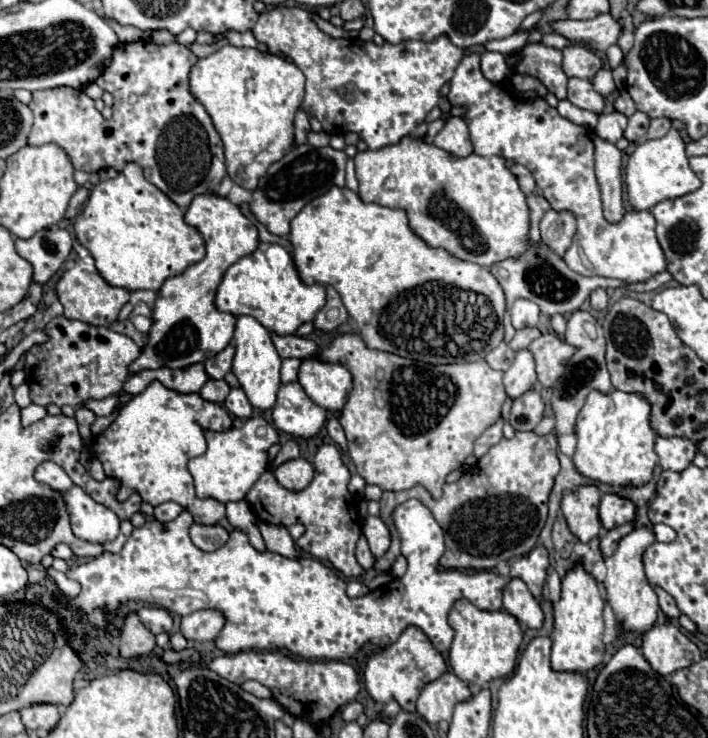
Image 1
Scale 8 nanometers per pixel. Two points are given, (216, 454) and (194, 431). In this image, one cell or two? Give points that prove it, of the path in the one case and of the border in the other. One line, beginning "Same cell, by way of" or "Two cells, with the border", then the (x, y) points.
Two cells, with the border (195, 488), (187, 465), (192, 458), (201, 456), (206, 452), (207, 442), (204, 432), (206, 430), (225, 432), (232, 427)

